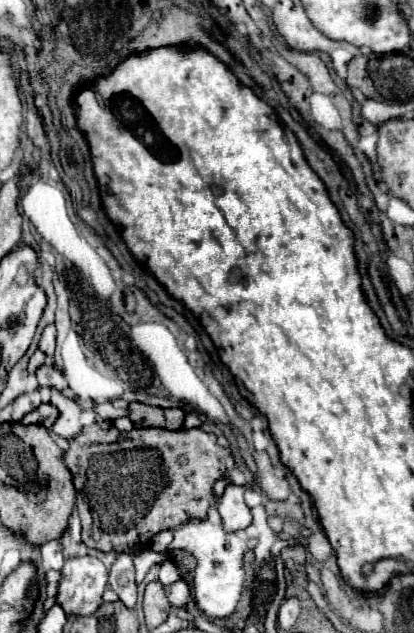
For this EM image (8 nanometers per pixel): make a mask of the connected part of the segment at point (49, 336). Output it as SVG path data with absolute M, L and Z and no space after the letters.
M48 325L48 327L44 327L42 337L40 337L40 345L38 345L46 353L48 359L52 359L52 355L54 355L54 343L56 343L56 327Z

